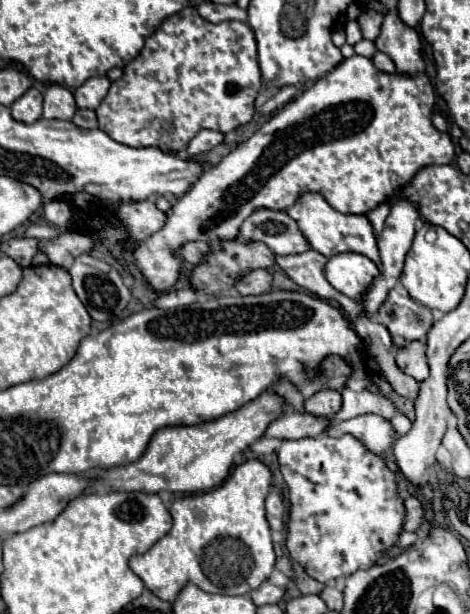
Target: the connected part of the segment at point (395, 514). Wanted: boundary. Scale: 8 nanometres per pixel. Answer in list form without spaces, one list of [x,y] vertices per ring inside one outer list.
[[[322,434],[316,438],[284,440],[278,450],[278,460],[290,498],[286,548],[290,558],[296,560],[308,576],[322,584],[352,576],[358,570],[372,568],[398,544],[398,538],[404,530],[402,526],[406,520],[406,508],[398,490],[396,472],[386,466],[384,458],[364,450],[364,446],[360,446],[352,434],[344,434],[340,438]]]

